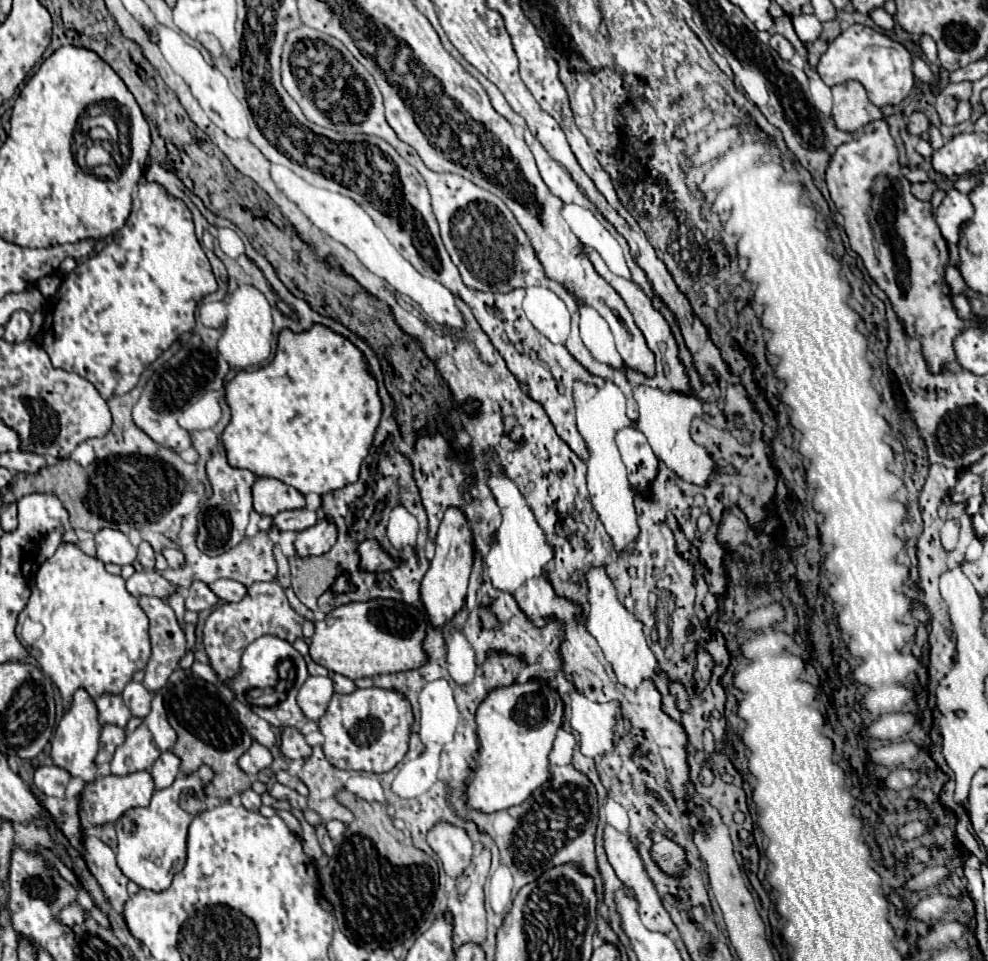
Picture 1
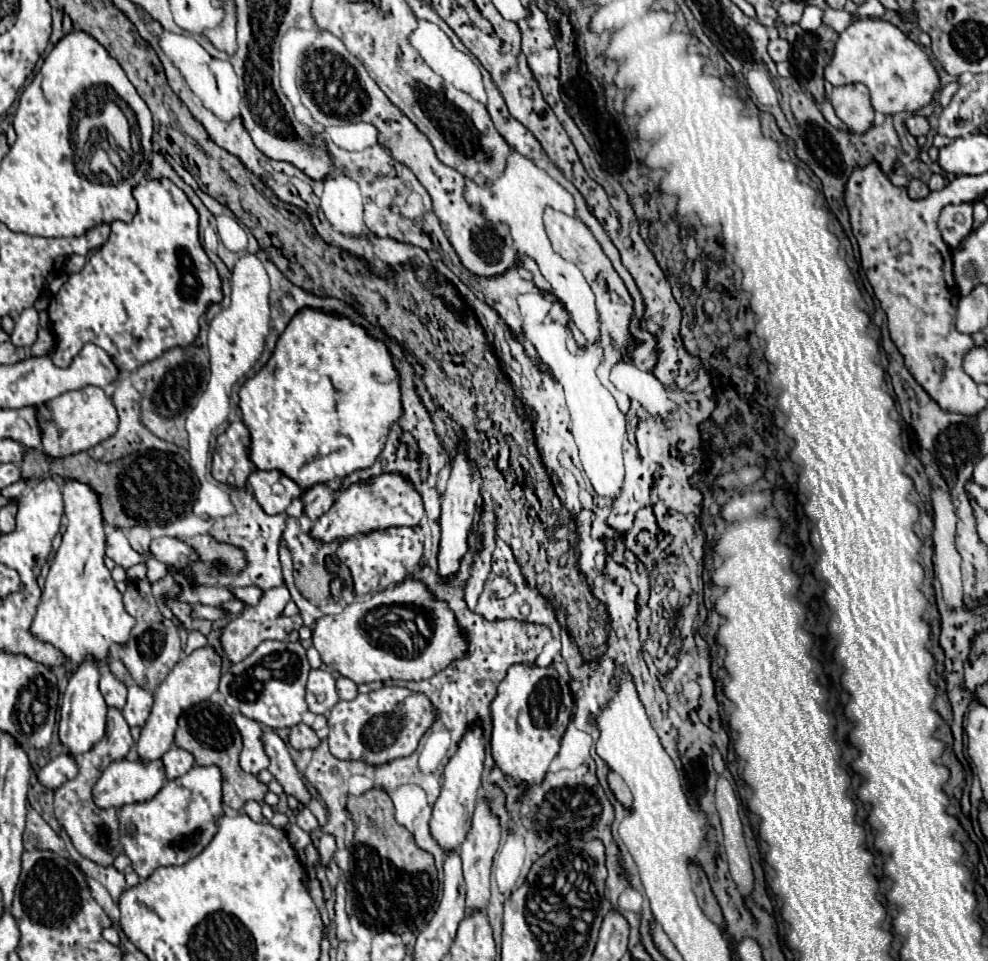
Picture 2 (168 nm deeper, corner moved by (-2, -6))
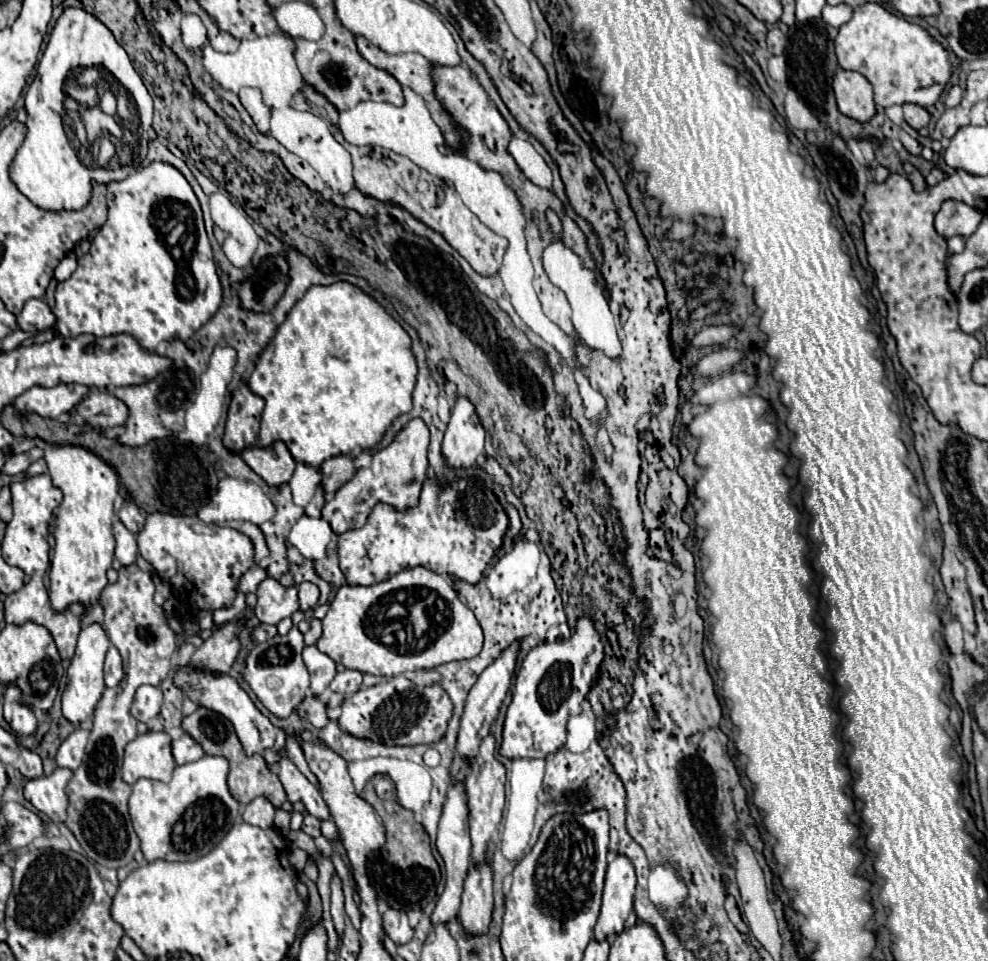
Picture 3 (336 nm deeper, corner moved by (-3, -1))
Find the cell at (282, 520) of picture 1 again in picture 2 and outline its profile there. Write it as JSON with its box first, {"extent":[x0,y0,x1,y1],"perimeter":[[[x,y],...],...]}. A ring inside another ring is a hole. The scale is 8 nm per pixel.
{"extent":[304,485,334,521],"perimeter":[[[314,485],[304,493],[304,511],[306,515],[316,521],[322,517],[334,503],[334,489],[328,485]]]}

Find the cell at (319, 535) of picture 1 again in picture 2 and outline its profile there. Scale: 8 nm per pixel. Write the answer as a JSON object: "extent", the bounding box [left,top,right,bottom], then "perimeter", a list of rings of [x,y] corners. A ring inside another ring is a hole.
{"extent":[310,473,424,541],"perimeter":[[[382,473],[366,481],[358,481],[348,489],[340,489],[334,505],[320,519],[316,519],[310,535],[320,541],[348,539],[356,535],[368,535],[372,531],[382,531],[388,527],[414,527],[424,515],[424,503],[420,493],[414,489],[412,481],[398,473]]]}

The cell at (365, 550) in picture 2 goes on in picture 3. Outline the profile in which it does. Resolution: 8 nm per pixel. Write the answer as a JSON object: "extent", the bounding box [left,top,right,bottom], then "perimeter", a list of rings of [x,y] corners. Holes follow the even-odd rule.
{"extent":[337,478,507,586],"perimeter":[[[473,478],[459,480],[449,490],[441,490],[437,482],[433,484],[427,482],[423,486],[417,508],[411,508],[407,512],[397,512],[387,504],[377,504],[363,528],[339,534],[337,554],[341,562],[341,572],[345,574],[349,586],[371,586],[387,580],[389,576],[401,572],[403,568],[413,568],[413,566],[425,566],[429,570],[437,570],[439,574],[449,574],[475,584],[481,578],[481,572],[485,570],[493,554],[497,552],[497,548],[501,546],[505,528],[507,528],[507,516],[503,514],[503,508],[493,498],[493,494],[483,488],[479,480]]]}

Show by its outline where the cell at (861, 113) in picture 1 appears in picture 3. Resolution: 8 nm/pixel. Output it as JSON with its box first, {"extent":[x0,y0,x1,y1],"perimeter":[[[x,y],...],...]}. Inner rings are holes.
{"extent":[833,70,875,124],"perimeter":[[[839,70],[833,76],[833,92],[837,98],[839,110],[865,124],[875,116],[875,102],[873,102],[873,88],[865,76],[851,70]]]}

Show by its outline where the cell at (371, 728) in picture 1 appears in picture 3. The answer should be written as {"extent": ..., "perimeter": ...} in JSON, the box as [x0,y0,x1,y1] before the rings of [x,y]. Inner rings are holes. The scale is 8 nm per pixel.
{"extent":[339,676,453,746],"perimeter":[[[395,676],[387,684],[361,688],[345,696],[341,704],[339,728],[355,738],[369,738],[387,746],[415,746],[437,742],[453,714],[453,704],[441,686],[417,686],[405,676]]]}

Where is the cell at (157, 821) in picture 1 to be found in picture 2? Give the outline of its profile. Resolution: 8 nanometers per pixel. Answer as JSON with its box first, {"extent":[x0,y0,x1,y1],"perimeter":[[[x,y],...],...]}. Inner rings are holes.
{"extent":[120,765,224,879],"perimeter":[[[216,765],[192,767],[184,777],[176,781],[166,781],[166,785],[148,801],[130,803],[120,809],[120,839],[126,849],[126,855],[132,861],[132,869],[146,879],[156,867],[162,865],[184,865],[196,857],[216,835],[216,821],[224,815],[222,811],[222,775]]]}

